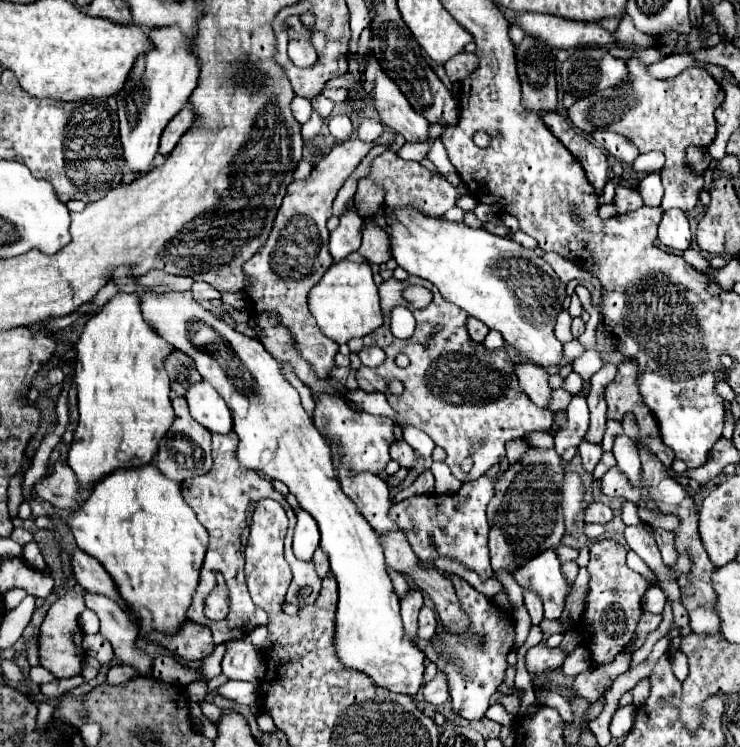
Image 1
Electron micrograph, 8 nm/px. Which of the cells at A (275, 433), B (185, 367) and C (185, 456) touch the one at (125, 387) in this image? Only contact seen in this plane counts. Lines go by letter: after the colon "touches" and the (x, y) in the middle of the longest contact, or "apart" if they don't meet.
A: touches (145, 320)
B: touches (166, 371)
C: touches (167, 430)

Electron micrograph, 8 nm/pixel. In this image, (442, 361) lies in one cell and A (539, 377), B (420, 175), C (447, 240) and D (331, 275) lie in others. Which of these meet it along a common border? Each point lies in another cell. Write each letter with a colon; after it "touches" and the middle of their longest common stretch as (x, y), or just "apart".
A: touches (523, 391)
B: apart
C: touches (441, 294)
D: touches (382, 318)

